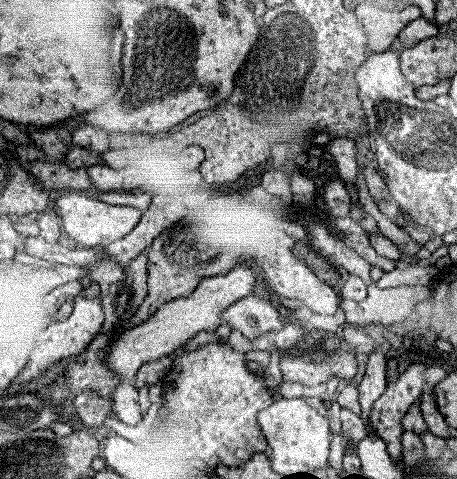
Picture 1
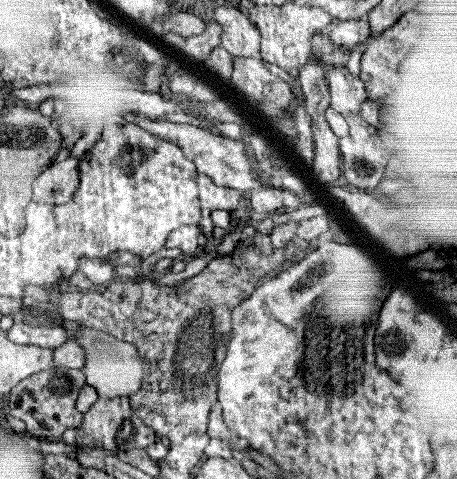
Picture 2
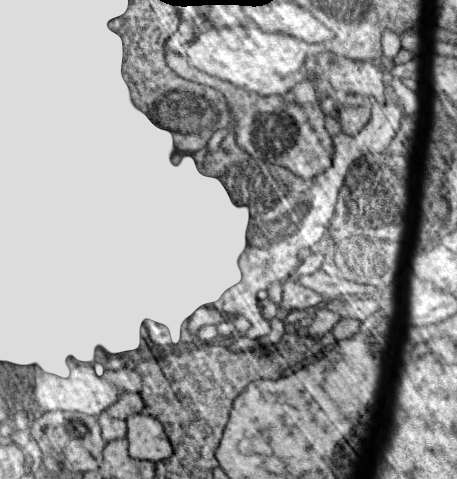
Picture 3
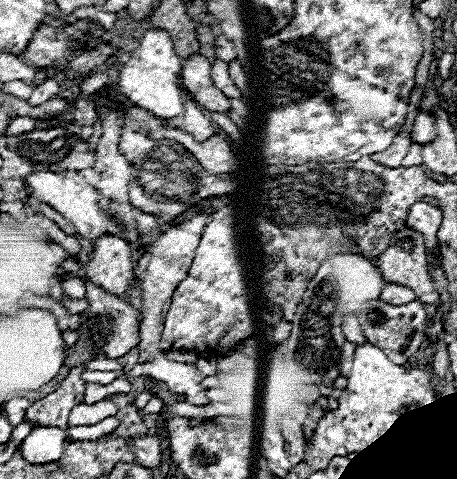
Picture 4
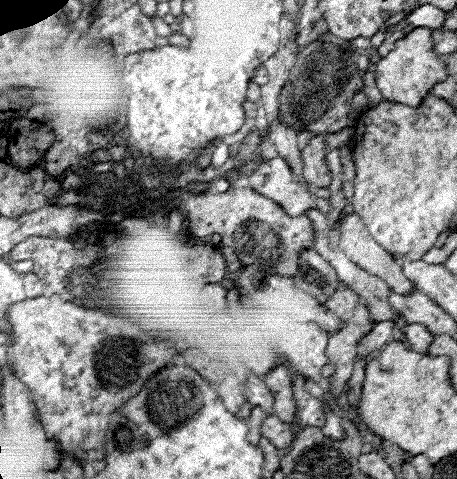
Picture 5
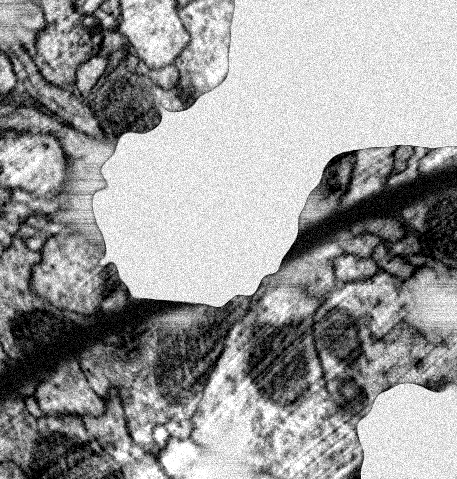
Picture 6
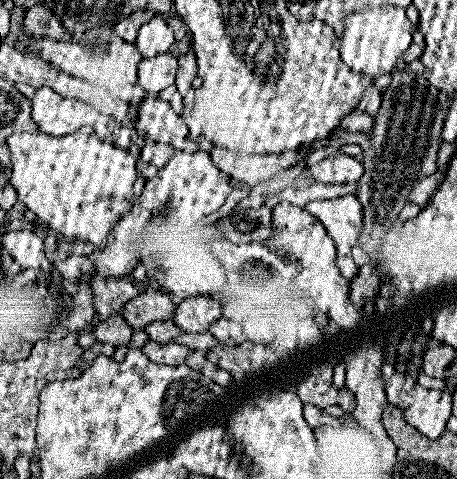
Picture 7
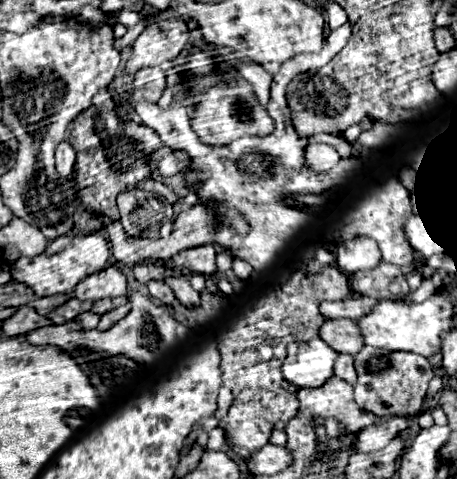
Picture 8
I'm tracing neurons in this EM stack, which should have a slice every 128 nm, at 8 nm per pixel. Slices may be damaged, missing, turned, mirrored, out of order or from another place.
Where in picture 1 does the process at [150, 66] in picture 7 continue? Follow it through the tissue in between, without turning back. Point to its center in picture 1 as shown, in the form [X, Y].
[125, 400]

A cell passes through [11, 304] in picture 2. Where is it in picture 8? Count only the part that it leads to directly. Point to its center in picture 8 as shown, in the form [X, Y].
[389, 281]

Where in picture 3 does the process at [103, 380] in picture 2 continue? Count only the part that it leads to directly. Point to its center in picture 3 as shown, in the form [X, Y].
[146, 439]

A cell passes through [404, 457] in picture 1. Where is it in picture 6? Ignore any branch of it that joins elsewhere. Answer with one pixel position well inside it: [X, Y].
[32, 18]

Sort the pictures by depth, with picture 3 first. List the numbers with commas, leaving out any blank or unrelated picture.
3, 8, 2, 4, 1, 6, 5, 7

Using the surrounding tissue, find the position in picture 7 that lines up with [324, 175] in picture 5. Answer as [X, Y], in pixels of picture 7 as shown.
[313, 165]

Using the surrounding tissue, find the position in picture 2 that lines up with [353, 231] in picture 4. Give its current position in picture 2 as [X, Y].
[150, 381]

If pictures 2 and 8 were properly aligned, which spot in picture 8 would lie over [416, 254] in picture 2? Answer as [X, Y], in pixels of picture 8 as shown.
[9, 307]

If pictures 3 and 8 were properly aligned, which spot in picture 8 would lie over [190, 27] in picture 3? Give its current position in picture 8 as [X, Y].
[320, 3]

